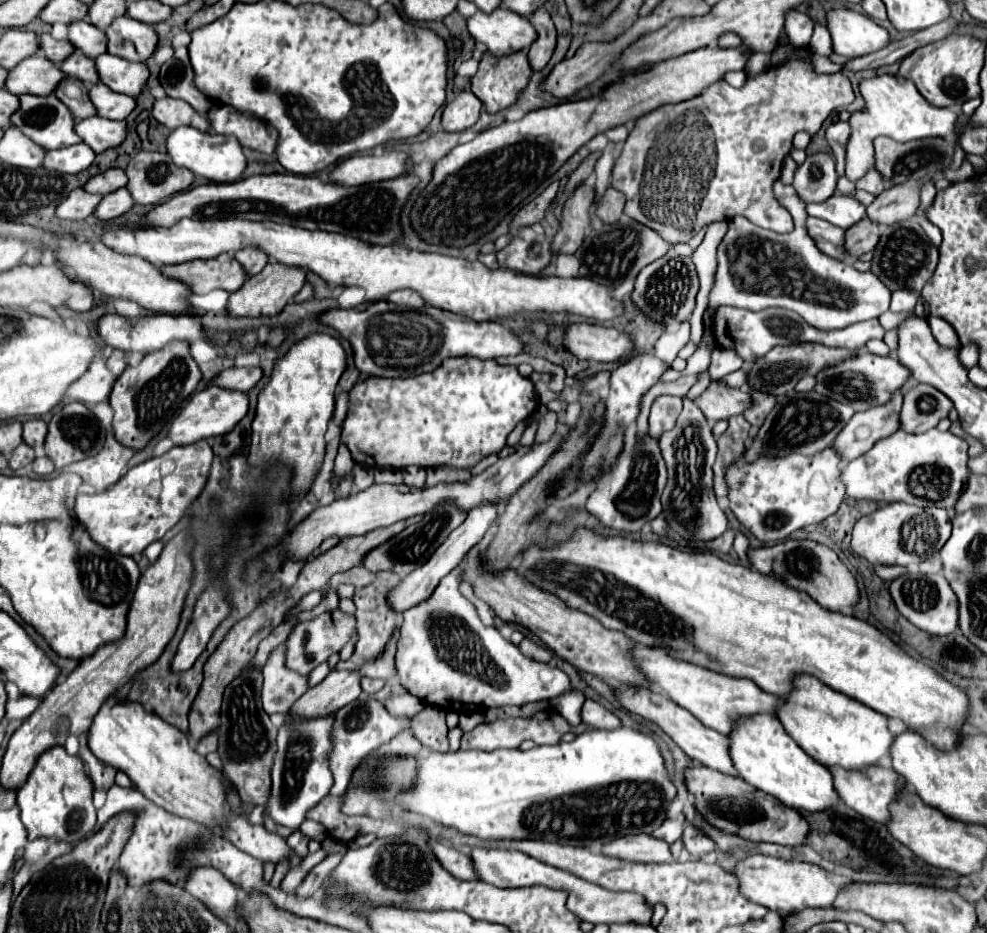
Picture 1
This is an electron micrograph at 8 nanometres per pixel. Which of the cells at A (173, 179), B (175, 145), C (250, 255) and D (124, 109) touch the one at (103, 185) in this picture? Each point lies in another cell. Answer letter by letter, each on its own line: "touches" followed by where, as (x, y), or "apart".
A: touches (127, 176)
B: apart
C: apart
D: apart

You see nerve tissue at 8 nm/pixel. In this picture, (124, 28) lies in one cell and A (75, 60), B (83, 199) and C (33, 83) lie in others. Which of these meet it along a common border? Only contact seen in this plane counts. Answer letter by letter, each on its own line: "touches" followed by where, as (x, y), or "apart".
A: apart
B: apart
C: apart

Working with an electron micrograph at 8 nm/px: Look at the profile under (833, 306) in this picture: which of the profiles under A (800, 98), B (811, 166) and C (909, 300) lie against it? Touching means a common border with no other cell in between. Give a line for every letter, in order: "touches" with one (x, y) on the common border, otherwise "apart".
A: touches (769, 228)
B: touches (797, 195)
C: touches (893, 310)

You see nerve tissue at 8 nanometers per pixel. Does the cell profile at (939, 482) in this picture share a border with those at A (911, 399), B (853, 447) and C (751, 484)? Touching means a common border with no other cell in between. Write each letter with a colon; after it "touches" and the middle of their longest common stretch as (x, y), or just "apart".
A: touches (917, 433)
B: touches (872, 446)
C: touches (843, 479)

